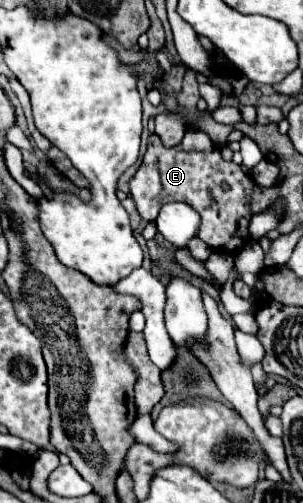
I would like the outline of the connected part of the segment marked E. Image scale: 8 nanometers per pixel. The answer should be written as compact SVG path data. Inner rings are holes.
M188 130L184 140L174 148L162 146L162 140L152 134L148 138L144 160L130 180L130 192L136 202L136 210L146 222L156 220L164 202L186 202L200 214L200 228L196 236L210 248L224 248L230 254L238 252L248 238L248 224L252 216L248 208L248 196L252 194L252 186L252 178L244 174L238 164L224 162L220 150L214 148L212 140L202 130ZM224 184L230 188L224 190Z

